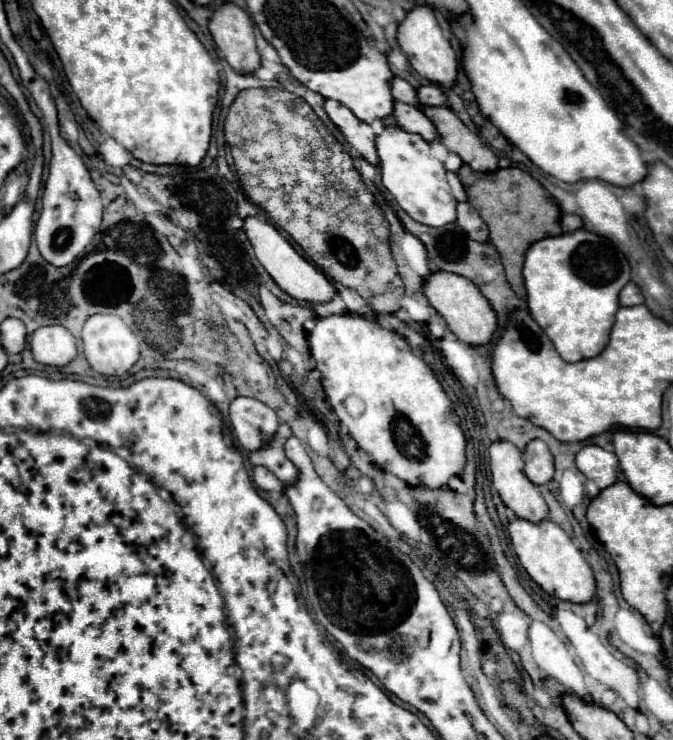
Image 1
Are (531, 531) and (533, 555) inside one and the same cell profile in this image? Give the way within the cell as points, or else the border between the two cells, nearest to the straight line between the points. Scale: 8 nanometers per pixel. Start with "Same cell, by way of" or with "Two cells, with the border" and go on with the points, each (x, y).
Same cell, by way of (530, 544)

